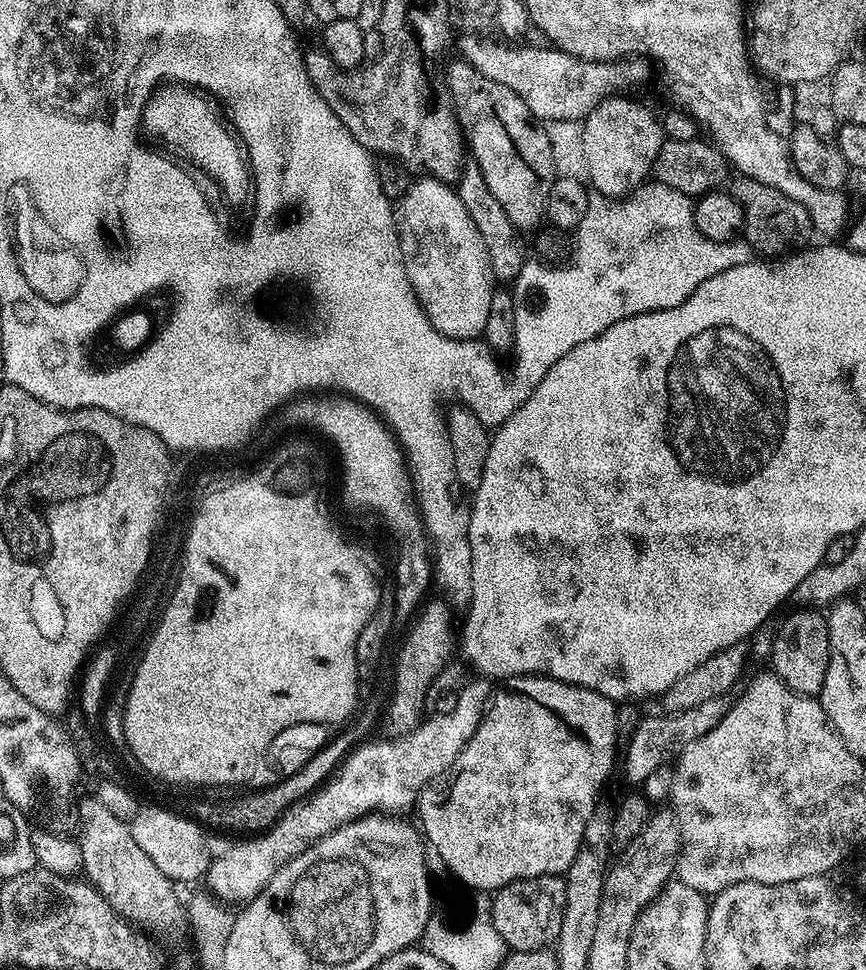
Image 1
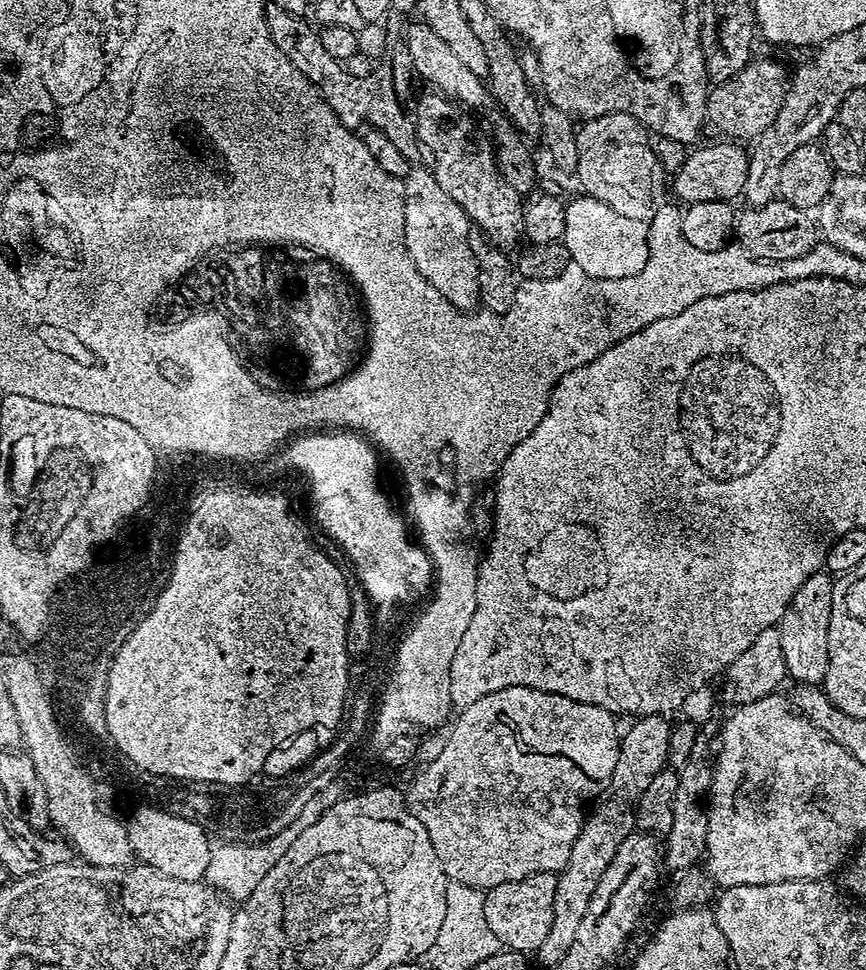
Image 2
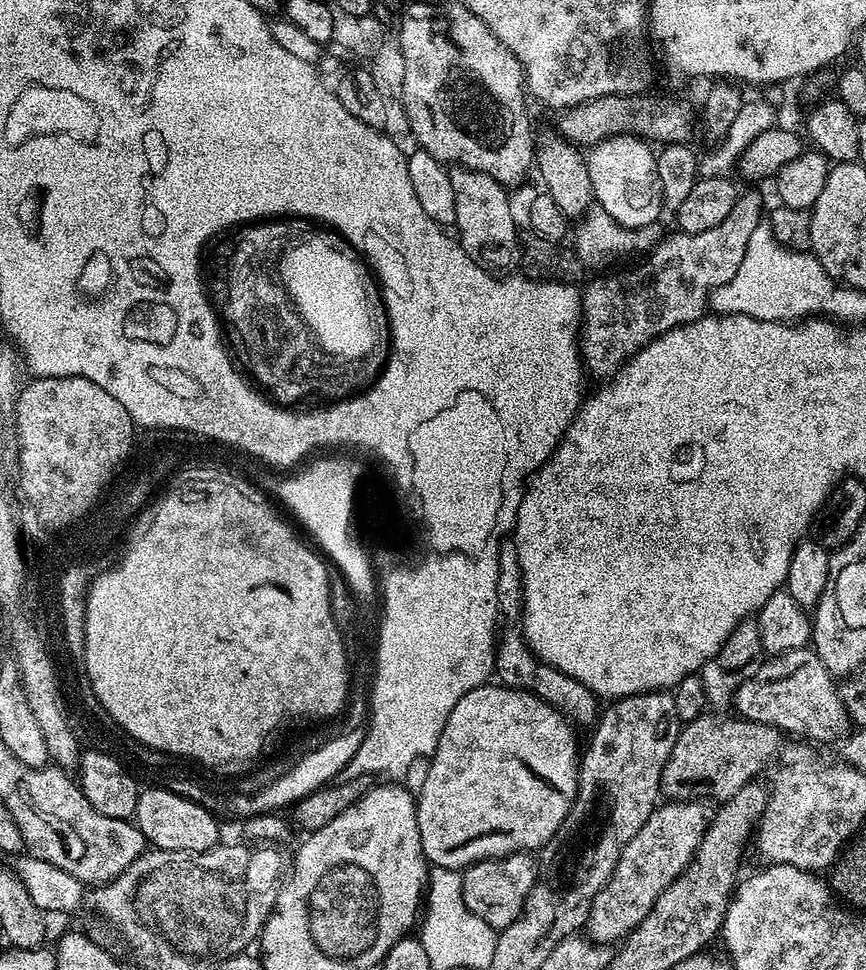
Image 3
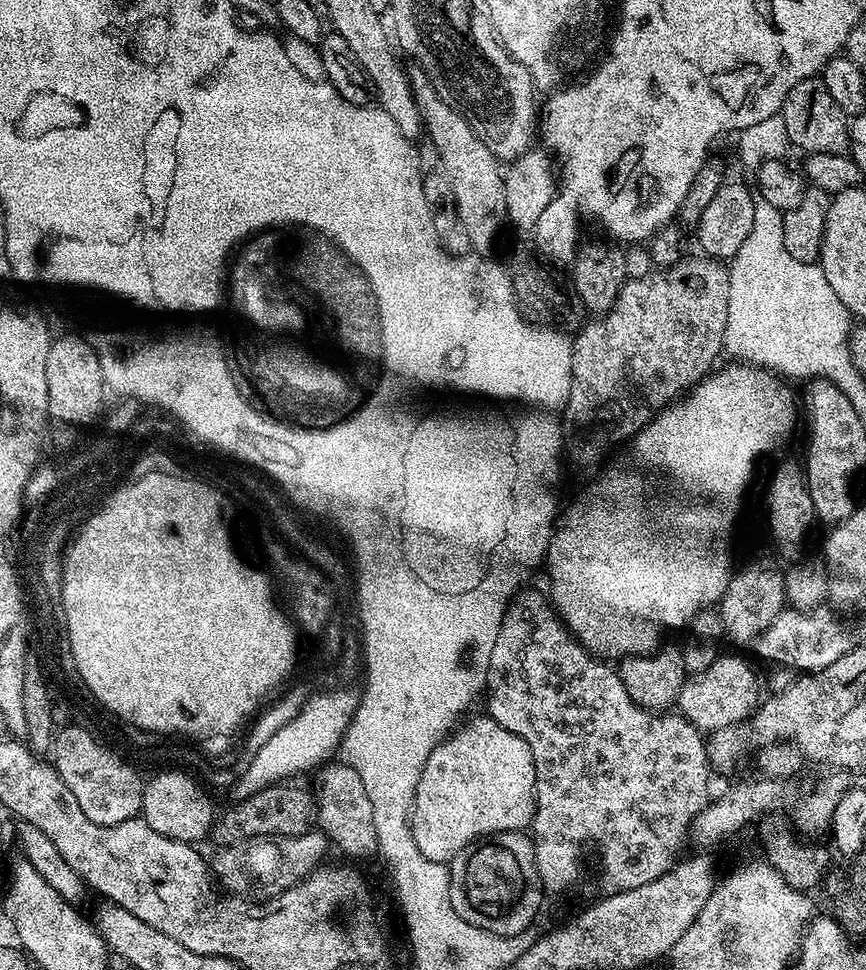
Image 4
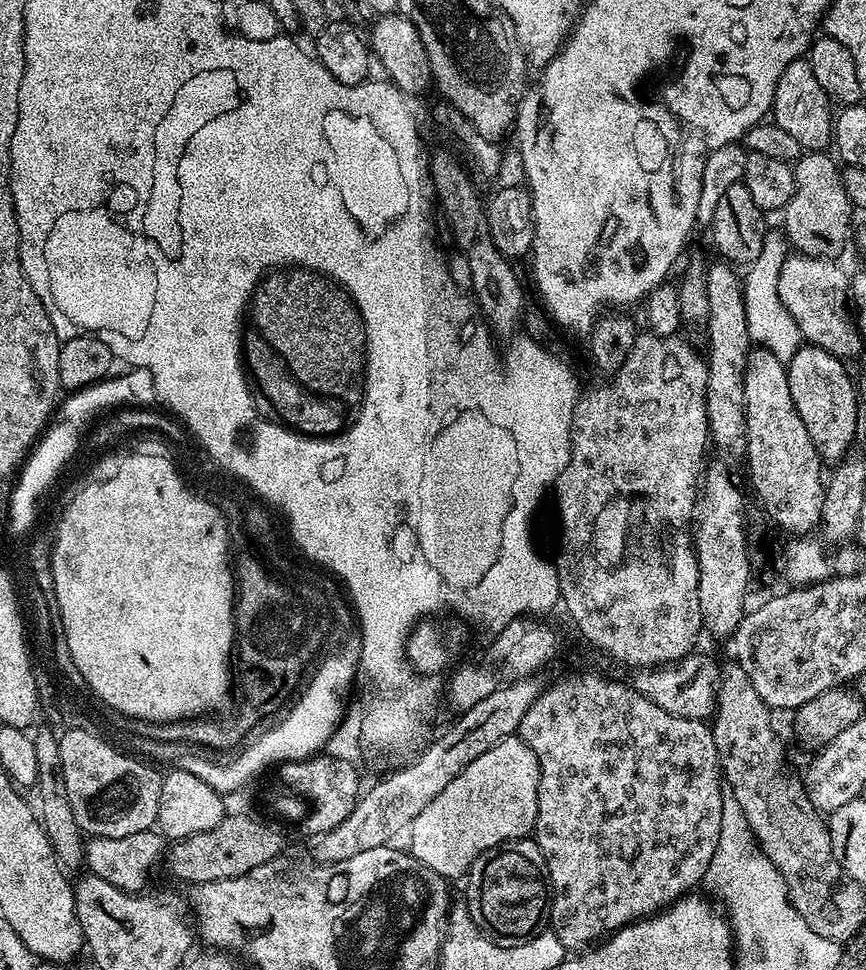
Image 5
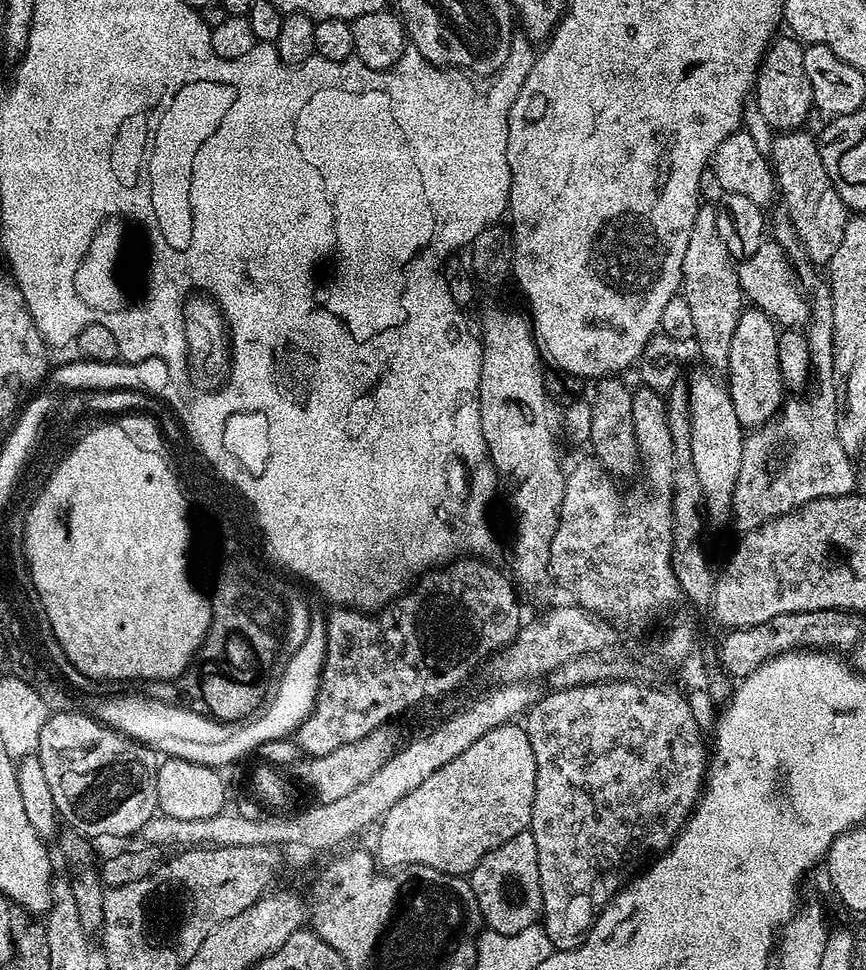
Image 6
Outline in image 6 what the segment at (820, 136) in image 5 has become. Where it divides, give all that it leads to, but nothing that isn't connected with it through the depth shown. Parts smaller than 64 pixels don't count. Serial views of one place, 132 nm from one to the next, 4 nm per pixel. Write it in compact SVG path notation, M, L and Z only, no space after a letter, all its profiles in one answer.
M784 35L773 39L764 53L764 60L756 74L754 103L758 110L762 110L762 115L773 130L796 130L803 125L800 123L814 112L814 105L810 78L806 78L805 45L791 35Z

